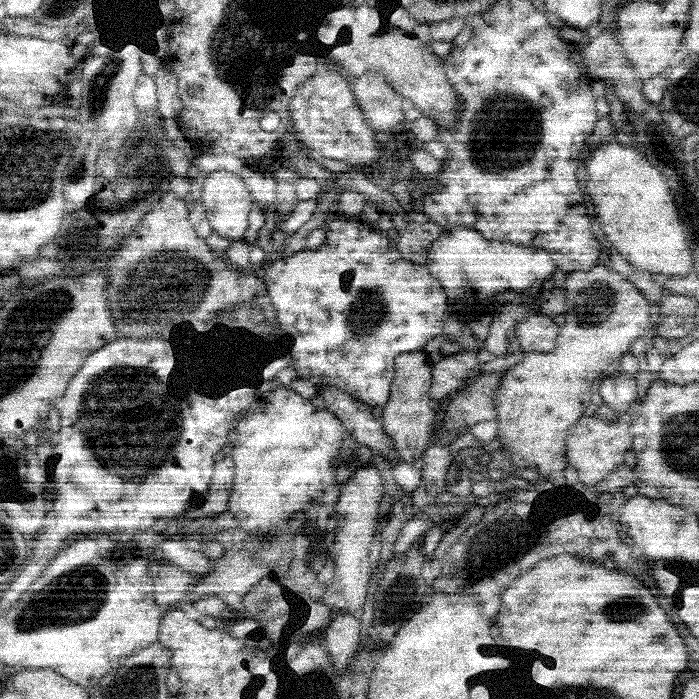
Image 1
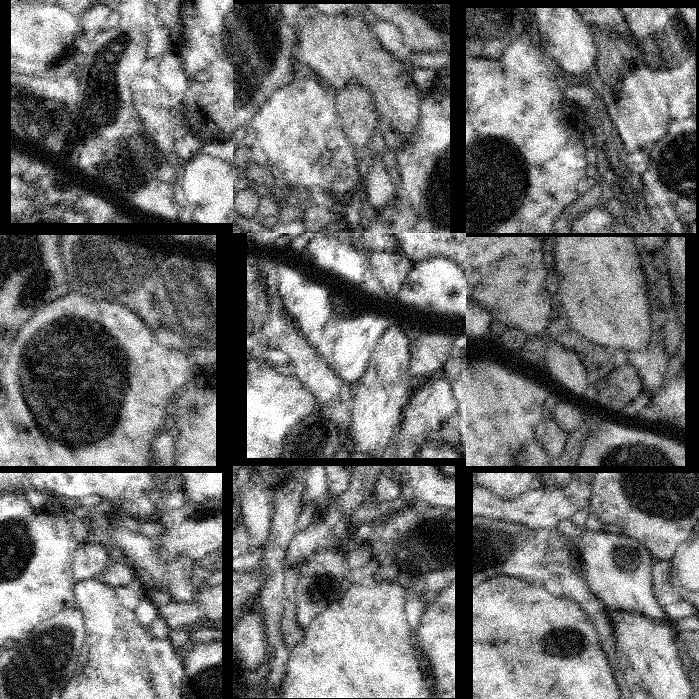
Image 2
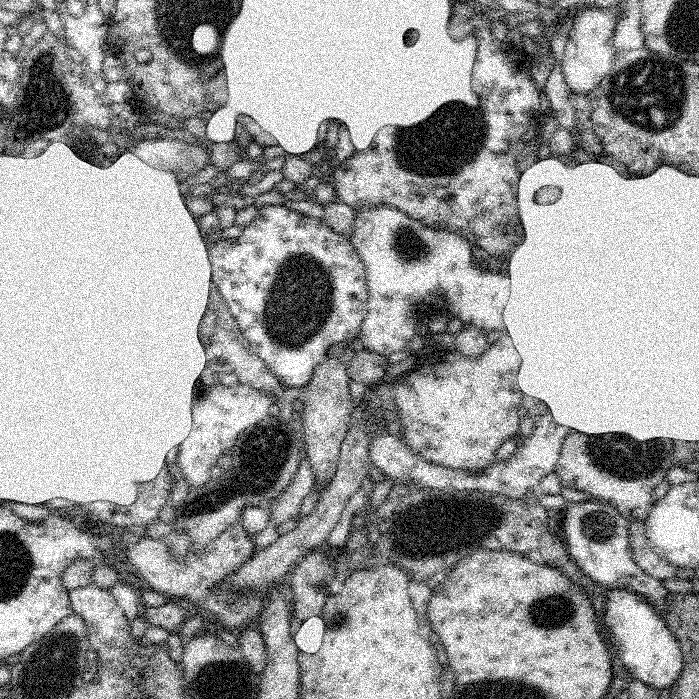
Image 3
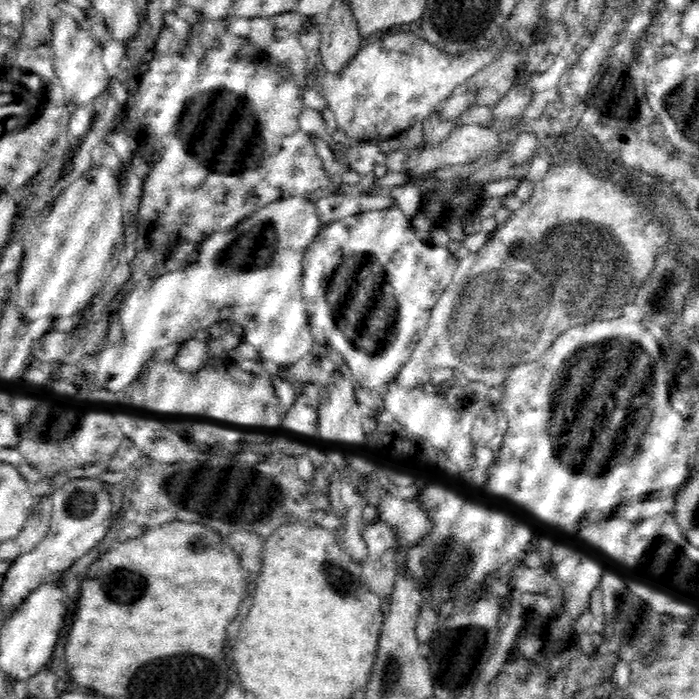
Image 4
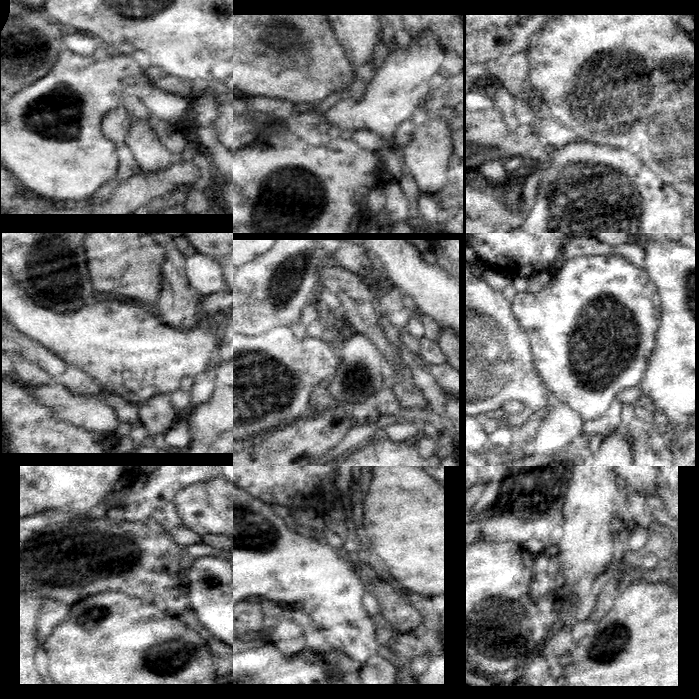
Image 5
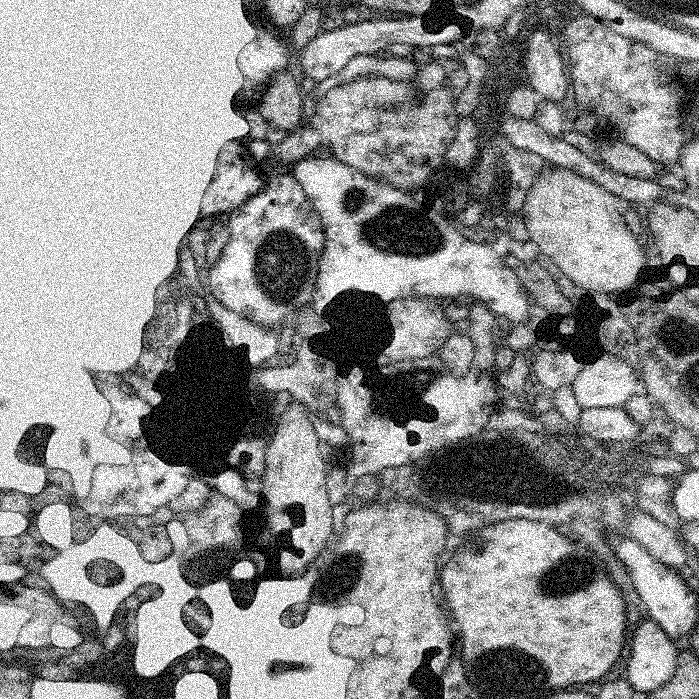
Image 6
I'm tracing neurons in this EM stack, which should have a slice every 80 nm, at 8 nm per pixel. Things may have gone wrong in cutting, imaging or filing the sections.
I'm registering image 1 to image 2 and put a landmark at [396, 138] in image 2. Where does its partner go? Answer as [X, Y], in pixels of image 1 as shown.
[422, 107]

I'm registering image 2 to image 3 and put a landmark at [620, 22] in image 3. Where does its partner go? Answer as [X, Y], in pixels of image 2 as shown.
[675, 89]

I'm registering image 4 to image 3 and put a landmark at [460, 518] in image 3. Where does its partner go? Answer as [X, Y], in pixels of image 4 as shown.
[219, 492]

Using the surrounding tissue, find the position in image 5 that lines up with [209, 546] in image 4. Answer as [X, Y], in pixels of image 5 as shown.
[77, 616]

